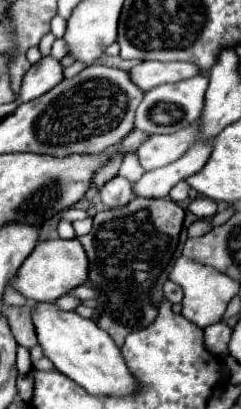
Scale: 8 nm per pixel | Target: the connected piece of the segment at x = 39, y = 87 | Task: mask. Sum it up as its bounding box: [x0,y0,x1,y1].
[19,56,63,102]

